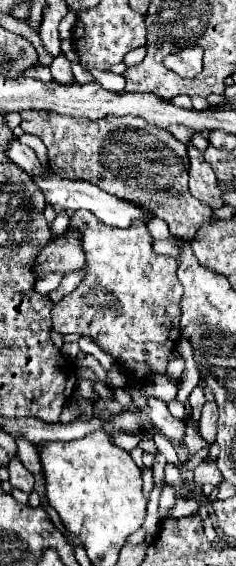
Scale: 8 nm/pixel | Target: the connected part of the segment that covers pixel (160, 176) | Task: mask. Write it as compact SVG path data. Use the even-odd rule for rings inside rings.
M44 110L19 113L24 133L40 137L48 147L48 167L58 177L90 181L118 199L146 205L170 225L172 237L194 239L202 221L212 219L212 209L188 191L186 145L168 131L142 121L142 117L102 117L90 121Z

